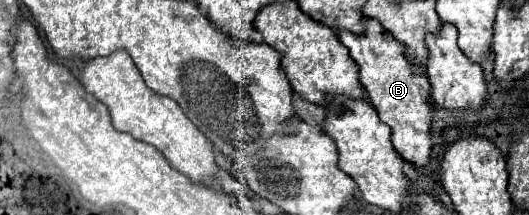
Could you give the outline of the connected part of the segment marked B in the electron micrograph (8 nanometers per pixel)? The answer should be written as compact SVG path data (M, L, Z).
M364 19L366 33L364 35L352 35L348 31L338 33L340 41L350 49L352 59L360 67L360 83L370 97L370 103L378 111L378 117L382 123L386 123L392 129L392 145L394 149L406 159L408 163L414 163L418 167L426 167L430 163L432 155L432 137L430 137L430 125L432 125L432 99L430 99L430 83L426 79L426 73L414 73L414 65L404 57L402 45L394 41L394 37L386 35L386 31L378 25L378 21Z

